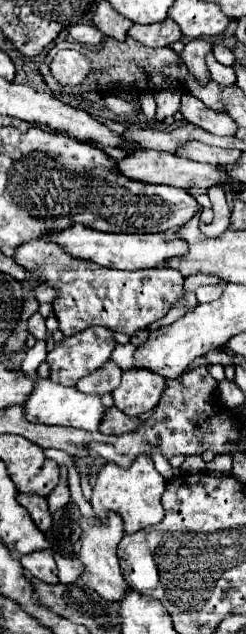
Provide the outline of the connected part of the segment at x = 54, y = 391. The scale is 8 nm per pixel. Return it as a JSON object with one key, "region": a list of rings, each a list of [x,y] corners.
{"region":[[[37,380],[33,394],[25,402],[25,418],[29,422],[39,422],[47,426],[71,426],[71,428],[89,430],[89,432],[95,432],[99,428],[103,412],[105,412],[105,406],[101,404],[99,396],[83,394],[77,388],[67,388],[51,380]]]}

